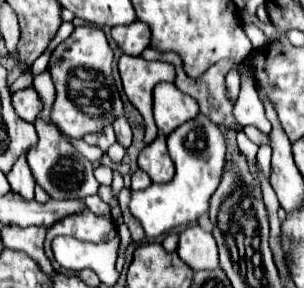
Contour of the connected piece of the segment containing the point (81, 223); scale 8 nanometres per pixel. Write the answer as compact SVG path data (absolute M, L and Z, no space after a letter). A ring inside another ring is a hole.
M83 207L81 213L67 215L47 229L45 255L49 257L49 261L53 261L51 239L57 237L57 235L71 235L71 237L77 237L77 239L83 239L83 241L99 243L99 241L105 241L107 237L113 237L115 233L117 233L117 227L111 219L99 217L99 215L91 213L87 207Z

